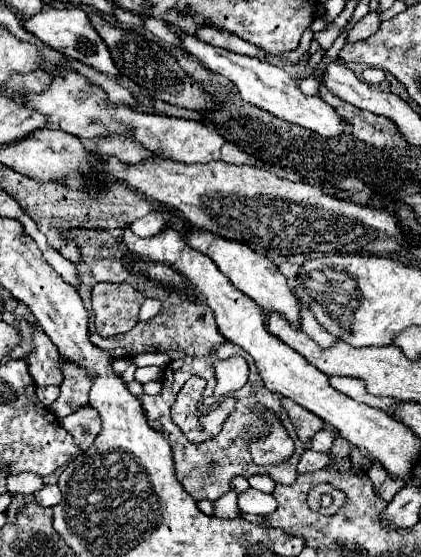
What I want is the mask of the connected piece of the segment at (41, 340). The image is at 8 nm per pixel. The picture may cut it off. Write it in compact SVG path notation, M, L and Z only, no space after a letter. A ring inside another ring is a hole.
M34 327L34 345L36 349L28 355L30 375L36 385L62 385L64 373L60 367L60 353L48 335Z

